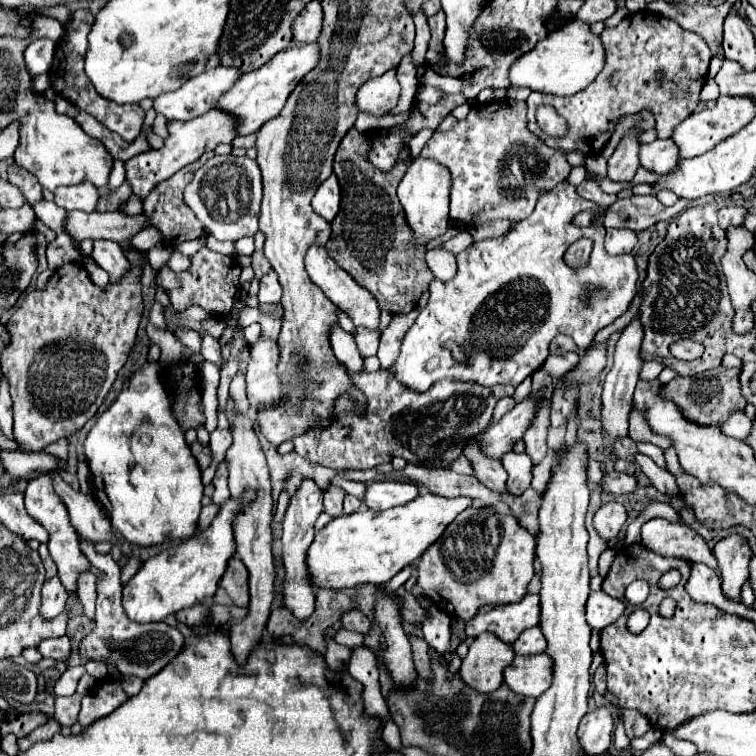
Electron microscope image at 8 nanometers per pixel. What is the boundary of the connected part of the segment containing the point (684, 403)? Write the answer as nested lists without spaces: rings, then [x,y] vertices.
[[[717,366],[711,370],[705,370],[691,378],[673,378],[665,390],[663,396],[671,396],[673,402],[683,410],[685,418],[691,418],[699,424],[723,424],[729,416],[733,416],[739,410],[745,410],[745,398],[741,396],[741,384],[739,384],[739,368],[725,368]]]

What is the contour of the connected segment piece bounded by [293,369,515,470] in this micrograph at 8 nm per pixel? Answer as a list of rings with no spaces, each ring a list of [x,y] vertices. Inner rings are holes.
[[[383,369],[351,374],[351,382],[367,397],[365,410],[355,412],[348,396],[340,396],[333,408],[335,416],[325,428],[315,427],[293,438],[295,452],[299,456],[335,470],[367,470],[391,462],[395,456],[401,456],[411,464],[447,468],[459,458],[463,438],[479,434],[479,430],[487,430],[497,400],[511,396],[515,390],[513,386],[487,388],[471,382],[439,386],[437,382],[427,392],[417,392]]]

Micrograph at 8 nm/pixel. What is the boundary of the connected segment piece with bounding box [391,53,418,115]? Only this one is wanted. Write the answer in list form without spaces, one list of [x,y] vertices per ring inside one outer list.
[[[411,54],[405,55],[397,67],[397,79],[402,87],[400,100],[391,112],[392,115],[403,113],[411,107],[418,89],[416,79],[417,68],[413,63]]]

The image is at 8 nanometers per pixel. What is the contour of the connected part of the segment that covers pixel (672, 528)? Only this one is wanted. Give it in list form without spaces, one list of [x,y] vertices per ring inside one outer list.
[[[651,518],[641,528],[641,546],[661,556],[683,558],[687,562],[703,562],[719,572],[715,554],[707,548],[705,540],[687,526],[671,524],[663,518]]]

